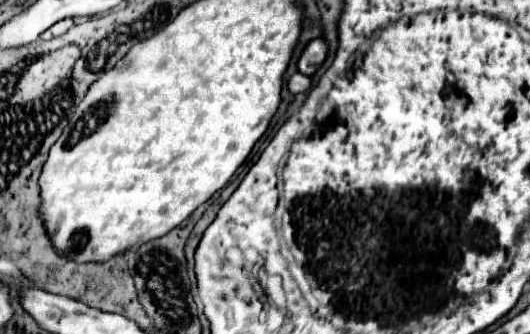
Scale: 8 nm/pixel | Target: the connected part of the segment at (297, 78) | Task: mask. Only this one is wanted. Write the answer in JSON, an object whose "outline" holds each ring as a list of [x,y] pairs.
{"outline":[[[296,72],[294,76],[290,76],[290,80],[288,80],[288,90],[290,90],[292,94],[306,92],[308,88],[310,88],[310,78],[308,78],[308,76],[304,76],[304,74],[300,74],[300,72]]]}

